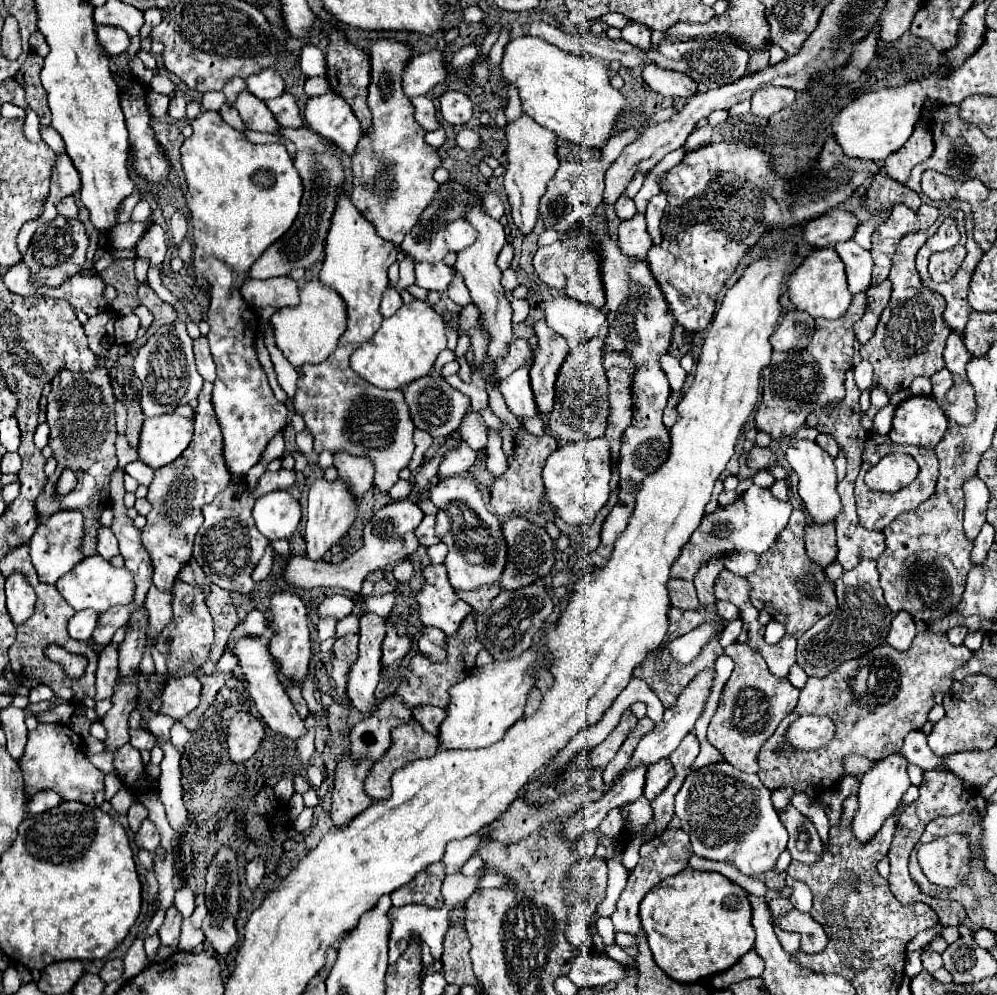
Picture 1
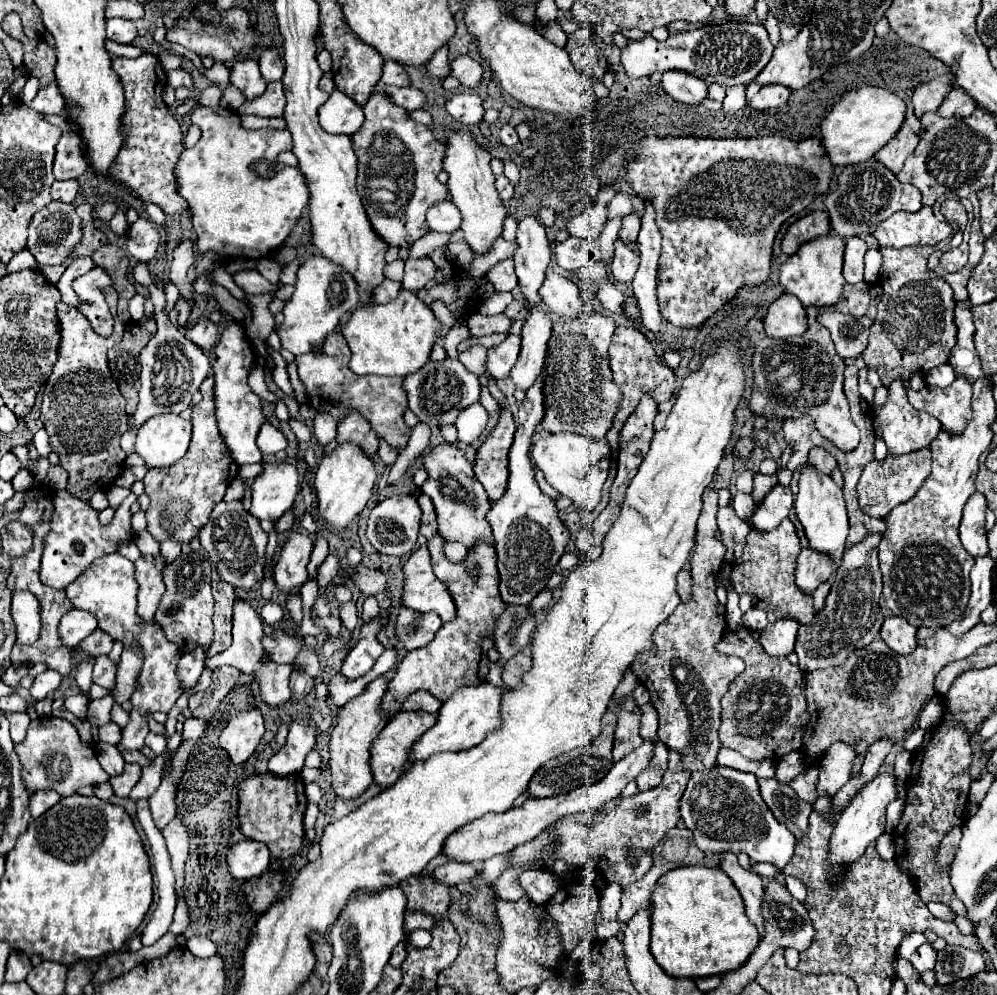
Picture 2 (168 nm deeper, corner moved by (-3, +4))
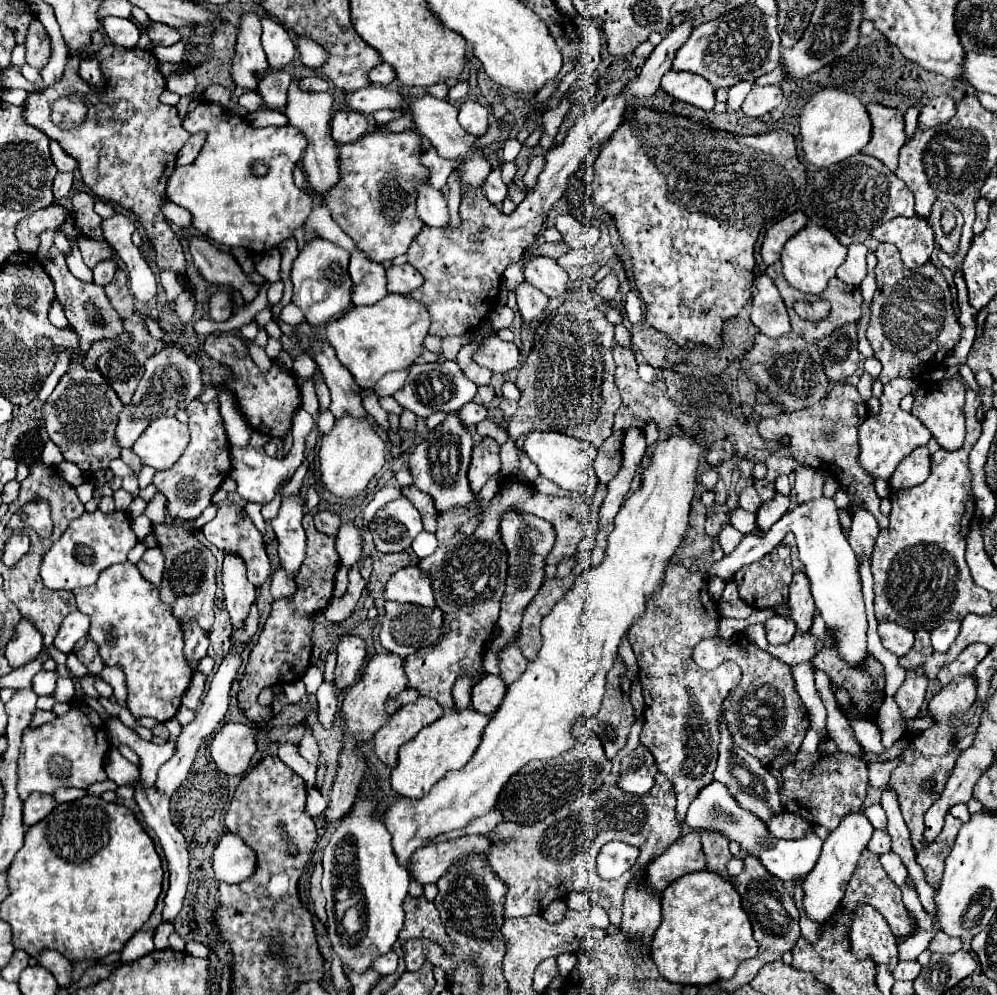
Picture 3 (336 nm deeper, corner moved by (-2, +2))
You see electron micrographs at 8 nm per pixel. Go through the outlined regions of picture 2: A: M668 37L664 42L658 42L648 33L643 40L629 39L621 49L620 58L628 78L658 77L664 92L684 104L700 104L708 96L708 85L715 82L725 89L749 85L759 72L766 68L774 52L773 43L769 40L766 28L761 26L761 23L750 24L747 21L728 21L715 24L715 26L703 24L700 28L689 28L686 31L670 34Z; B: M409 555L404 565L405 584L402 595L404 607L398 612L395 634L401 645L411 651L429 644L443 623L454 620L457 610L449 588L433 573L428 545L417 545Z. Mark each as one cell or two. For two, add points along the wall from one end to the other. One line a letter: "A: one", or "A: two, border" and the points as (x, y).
A: two, border (658, 77), (667, 69), (678, 69), (697, 76), (707, 85)
B: two, border (404, 607), (408, 606), (418, 611), (434, 611), (444, 622)

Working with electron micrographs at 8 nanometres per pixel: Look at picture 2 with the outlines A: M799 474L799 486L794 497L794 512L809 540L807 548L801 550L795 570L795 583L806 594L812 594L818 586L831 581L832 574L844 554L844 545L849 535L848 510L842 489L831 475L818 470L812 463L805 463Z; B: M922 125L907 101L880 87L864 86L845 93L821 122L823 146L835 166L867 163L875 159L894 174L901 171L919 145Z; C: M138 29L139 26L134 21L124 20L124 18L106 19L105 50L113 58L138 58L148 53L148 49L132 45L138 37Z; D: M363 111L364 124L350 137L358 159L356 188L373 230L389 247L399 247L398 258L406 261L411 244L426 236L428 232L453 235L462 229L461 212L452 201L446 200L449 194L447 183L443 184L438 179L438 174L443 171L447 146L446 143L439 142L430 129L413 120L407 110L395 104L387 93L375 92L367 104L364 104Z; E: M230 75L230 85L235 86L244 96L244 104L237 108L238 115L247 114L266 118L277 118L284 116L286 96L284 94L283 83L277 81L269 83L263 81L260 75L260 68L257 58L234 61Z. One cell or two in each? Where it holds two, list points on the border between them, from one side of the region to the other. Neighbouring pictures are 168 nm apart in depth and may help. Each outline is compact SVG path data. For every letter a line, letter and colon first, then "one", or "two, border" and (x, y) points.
A: two, border (808, 546), (818, 551), (823, 551), (837, 563)
B: two, border (909, 104), (905, 112), (905, 119), (897, 134), (873, 156), (874, 158)
C: two, border (106, 38), (120, 43), (131, 44)
D: two, border (445, 200), (435, 203), (426, 212), (425, 222), (430, 230)
E: two, border (268, 84), (256, 98), (251, 101), (244, 101)

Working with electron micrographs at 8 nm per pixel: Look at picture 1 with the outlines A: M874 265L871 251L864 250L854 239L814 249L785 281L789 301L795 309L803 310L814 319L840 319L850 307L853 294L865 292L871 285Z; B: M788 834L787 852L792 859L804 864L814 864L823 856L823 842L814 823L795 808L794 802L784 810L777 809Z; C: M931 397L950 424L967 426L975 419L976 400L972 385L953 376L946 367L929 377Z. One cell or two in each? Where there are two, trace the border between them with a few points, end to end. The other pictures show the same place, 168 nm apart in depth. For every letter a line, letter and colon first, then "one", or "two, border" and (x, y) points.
A: two, border (835, 246), (835, 251), (844, 266), (848, 290), (852, 295)
B: one
C: two, border (956, 379), (942, 399), (933, 397)

